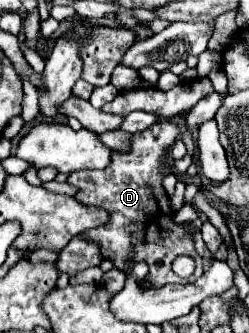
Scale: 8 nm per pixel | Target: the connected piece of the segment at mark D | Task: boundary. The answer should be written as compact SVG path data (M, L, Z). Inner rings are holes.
M159 121L155 123L155 127L151 127L151 131L141 131L139 135L131 137L129 153L113 151L111 165L107 169L79 171L79 173L71 173L67 179L67 183L79 187L75 199L87 205L99 205L111 213L107 225L91 229L83 235L95 239L95 243L101 245L103 257L113 259L115 267L121 271L125 267L125 259L129 253L133 253L135 257L133 265L141 259L147 261L149 265L147 279L155 279L155 287L167 283L193 283L203 275L203 259L197 255L191 239L183 241L183 225L177 225L173 221L173 209L169 197L161 187L163 175L159 173L159 163L177 137L179 137L179 127L175 123ZM183 255L191 256L195 260L195 273L189 279L181 279L171 271L171 263Z

